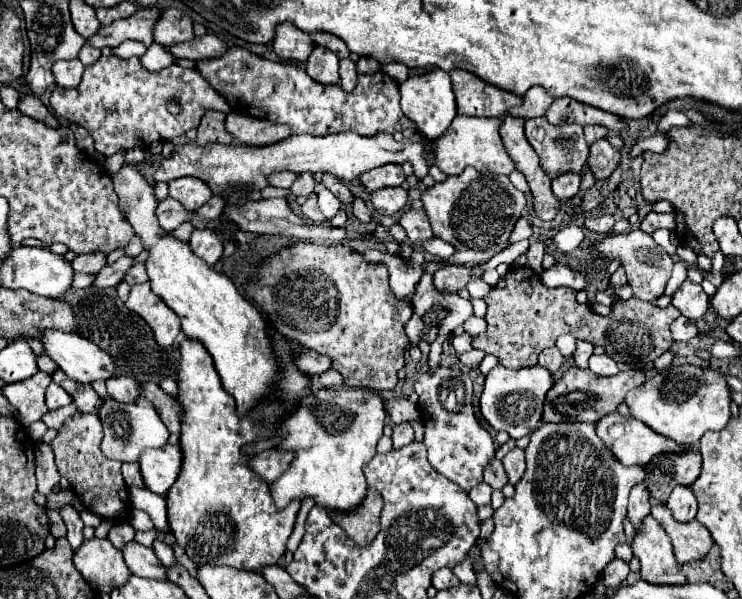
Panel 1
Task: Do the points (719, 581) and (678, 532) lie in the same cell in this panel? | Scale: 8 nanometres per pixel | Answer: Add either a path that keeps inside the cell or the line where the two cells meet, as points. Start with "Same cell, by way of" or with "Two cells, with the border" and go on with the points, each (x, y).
Two cells, with the border (680, 564), (690, 563), (691, 561), (698, 561), (699, 559), (703, 559), (703, 557), (707, 555), (709, 549), (714, 544)

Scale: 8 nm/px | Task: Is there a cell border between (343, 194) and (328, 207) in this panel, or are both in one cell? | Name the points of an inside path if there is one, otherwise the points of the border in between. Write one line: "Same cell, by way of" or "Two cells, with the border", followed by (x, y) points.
Two cells, with the border (319, 183), (329, 189), (342, 204)

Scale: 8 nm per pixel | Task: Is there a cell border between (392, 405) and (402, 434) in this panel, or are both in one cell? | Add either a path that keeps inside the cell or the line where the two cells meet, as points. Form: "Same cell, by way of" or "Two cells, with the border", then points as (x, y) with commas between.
Two cells, with the border (393, 425), (403, 423), (409, 424), (410, 428), (413, 428), (416, 440)

